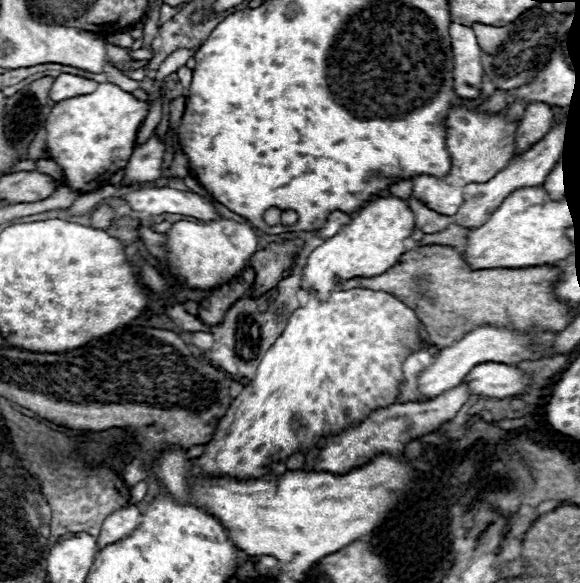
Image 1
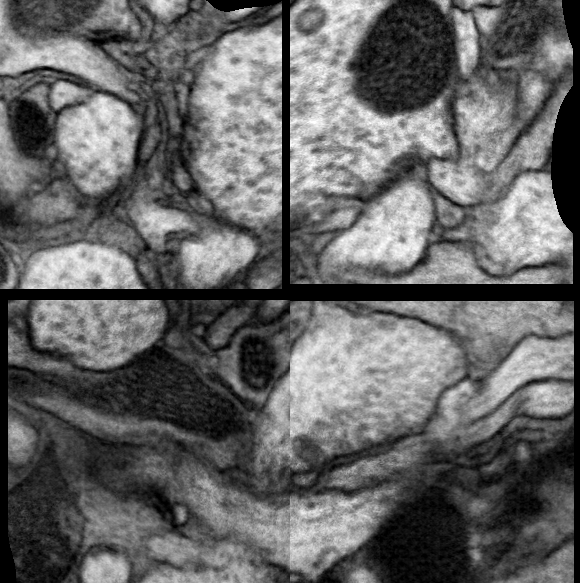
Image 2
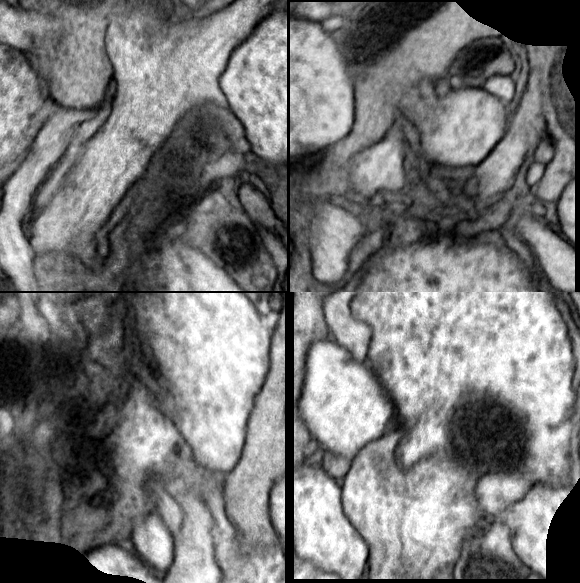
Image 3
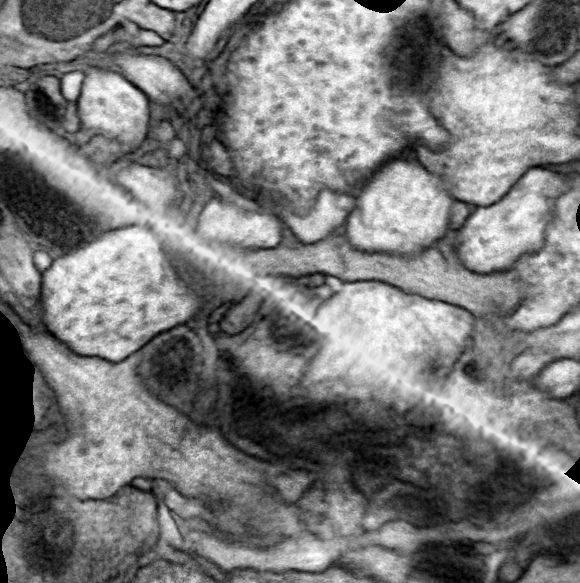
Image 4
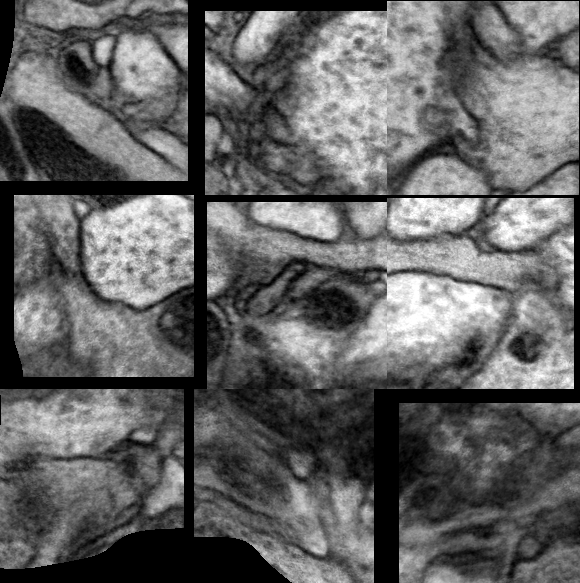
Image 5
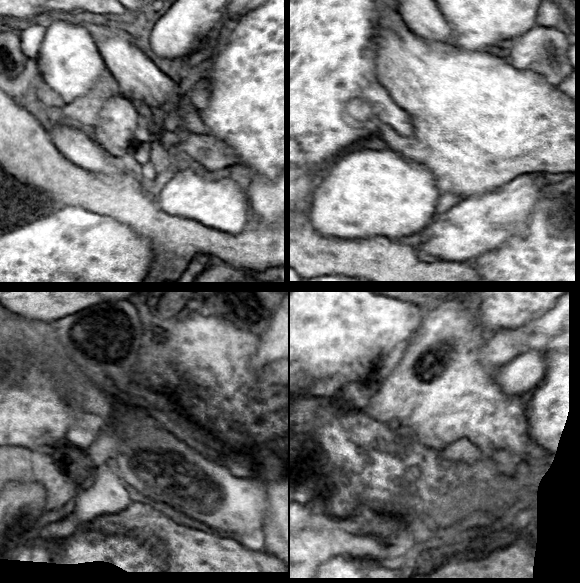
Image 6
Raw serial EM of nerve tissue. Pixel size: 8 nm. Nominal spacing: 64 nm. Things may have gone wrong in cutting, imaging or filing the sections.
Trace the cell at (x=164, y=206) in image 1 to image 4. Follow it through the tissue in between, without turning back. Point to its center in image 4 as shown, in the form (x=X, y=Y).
(x=153, y=187)

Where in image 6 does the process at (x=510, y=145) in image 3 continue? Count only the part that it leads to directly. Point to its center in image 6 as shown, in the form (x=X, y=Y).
(x=137, y=75)

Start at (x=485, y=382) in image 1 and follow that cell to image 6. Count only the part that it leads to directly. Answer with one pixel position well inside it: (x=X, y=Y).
(x=527, y=371)

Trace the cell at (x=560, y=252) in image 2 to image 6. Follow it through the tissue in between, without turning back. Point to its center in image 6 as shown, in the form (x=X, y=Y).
(x=481, y=222)

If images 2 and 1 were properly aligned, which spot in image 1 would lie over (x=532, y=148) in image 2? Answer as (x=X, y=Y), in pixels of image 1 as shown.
(x=533, y=163)

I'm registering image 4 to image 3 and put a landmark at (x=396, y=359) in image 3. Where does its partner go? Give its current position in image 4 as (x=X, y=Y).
(x=350, y=164)

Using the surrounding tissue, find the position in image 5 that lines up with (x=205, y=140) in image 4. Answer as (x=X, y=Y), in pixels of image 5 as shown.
(x=254, y=136)

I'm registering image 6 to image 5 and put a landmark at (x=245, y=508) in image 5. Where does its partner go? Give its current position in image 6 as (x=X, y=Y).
(x=179, y=508)

